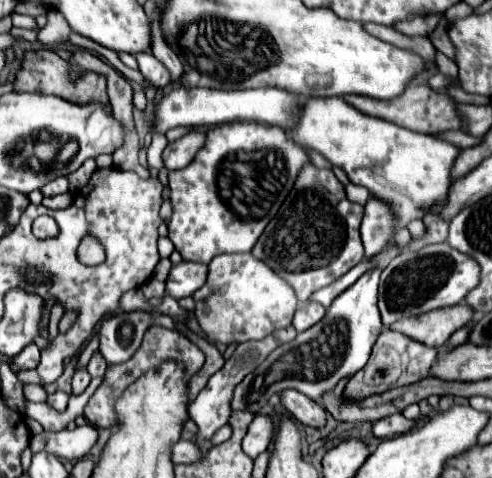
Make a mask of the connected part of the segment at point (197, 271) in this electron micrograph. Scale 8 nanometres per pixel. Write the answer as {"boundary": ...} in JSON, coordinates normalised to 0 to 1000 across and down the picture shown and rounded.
{"boundary":[[[368,548],[348,561],[335,615],[352,623],[388,619],[421,590],[421,552],[400,548]]]}

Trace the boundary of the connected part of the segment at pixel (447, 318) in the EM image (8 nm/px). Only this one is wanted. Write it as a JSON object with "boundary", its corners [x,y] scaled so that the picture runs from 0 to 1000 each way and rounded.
{"boundary":[[[929,636],[917,644],[888,644],[884,653],[868,653],[835,669],[811,669],[811,678],[795,678],[791,690],[819,695],[827,707],[860,715],[872,728],[892,728],[957,665],[961,649],[949,636]]]}

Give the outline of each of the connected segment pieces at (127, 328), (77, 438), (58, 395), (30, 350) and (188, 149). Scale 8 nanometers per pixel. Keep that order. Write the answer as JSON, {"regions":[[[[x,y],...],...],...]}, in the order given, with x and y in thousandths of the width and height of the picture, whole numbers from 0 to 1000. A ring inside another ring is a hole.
{"regions":[[[[262,653],[234,657],[209,669],[205,678],[205,741],[217,762],[258,757],[283,728],[295,690],[307,682],[303,653]]],[[[173,887],[144,904],[124,900],[124,904],[87,904],[79,912],[63,912],[63,941],[100,946],[128,962],[157,967],[193,933],[197,916],[201,916],[197,895],[189,887]]],[[[112,820],[112,824],[96,828],[96,845],[104,854],[112,854],[116,862],[128,862],[136,854],[136,837],[140,837],[140,828],[132,820]]],[[[59,720],[43,741],[22,749],[22,774],[43,778],[43,774],[63,774],[75,770],[79,762],[79,728],[71,728],[71,720]]],[[[388,272],[384,280],[368,285],[364,293],[343,297],[331,318],[339,356],[364,356],[364,351],[376,351],[380,343],[388,343],[388,335],[396,331],[396,318],[404,310],[413,310],[413,293],[417,293],[417,276]]]]}

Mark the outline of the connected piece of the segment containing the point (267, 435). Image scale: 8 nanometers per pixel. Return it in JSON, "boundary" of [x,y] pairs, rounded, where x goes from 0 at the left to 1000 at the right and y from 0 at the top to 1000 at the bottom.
{"boundary":[[[522,866],[494,916],[494,946],[506,958],[522,958],[530,946],[539,946],[547,937],[555,908],[559,908],[559,883],[547,870]]]}

